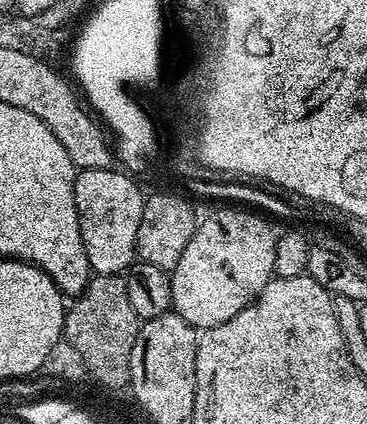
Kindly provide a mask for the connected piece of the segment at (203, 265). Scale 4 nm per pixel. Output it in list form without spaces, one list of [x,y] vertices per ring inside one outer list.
[[[250,208],[236,209],[240,210],[218,210],[206,219],[203,217],[194,229],[192,240],[188,240],[188,248],[184,248],[184,256],[180,256],[180,264],[176,264],[170,274],[173,313],[180,315],[199,332],[216,324],[224,324],[224,320],[232,320],[236,312],[248,308],[248,304],[256,301],[258,293],[275,277],[276,230],[265,222],[267,219],[261,213]]]

